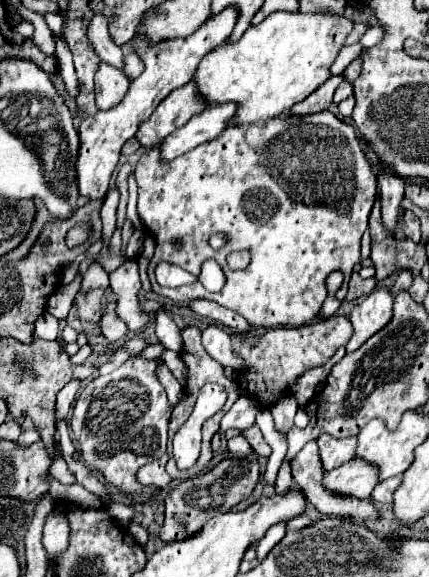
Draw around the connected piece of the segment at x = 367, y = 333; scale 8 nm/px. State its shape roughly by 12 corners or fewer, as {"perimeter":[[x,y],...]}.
{"perimeter":[[391,288],[361,298],[349,320],[347,352],[361,348],[389,320]]}

